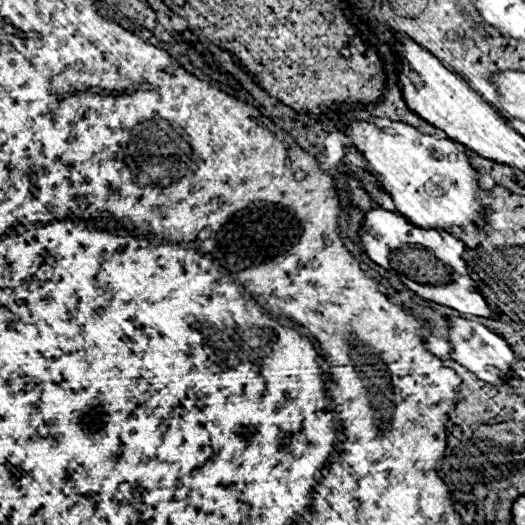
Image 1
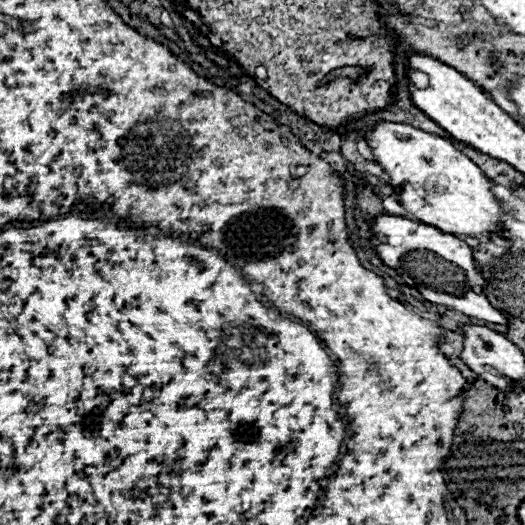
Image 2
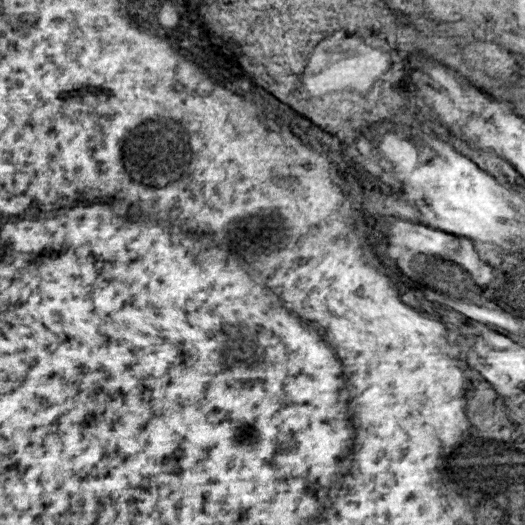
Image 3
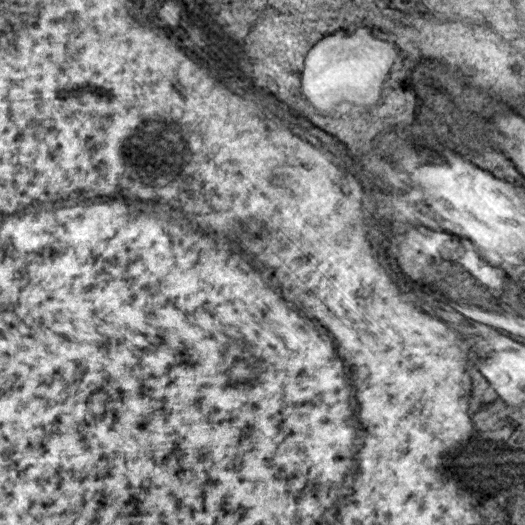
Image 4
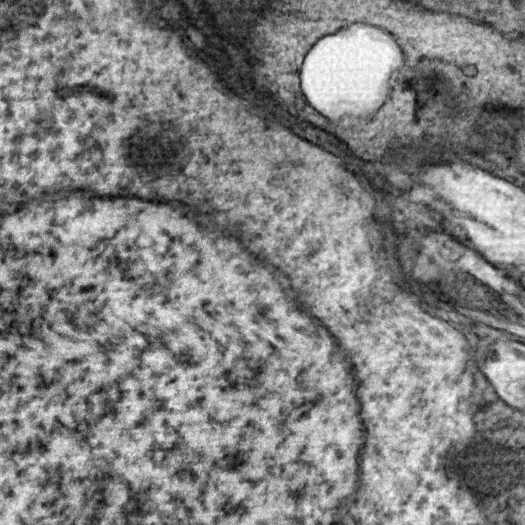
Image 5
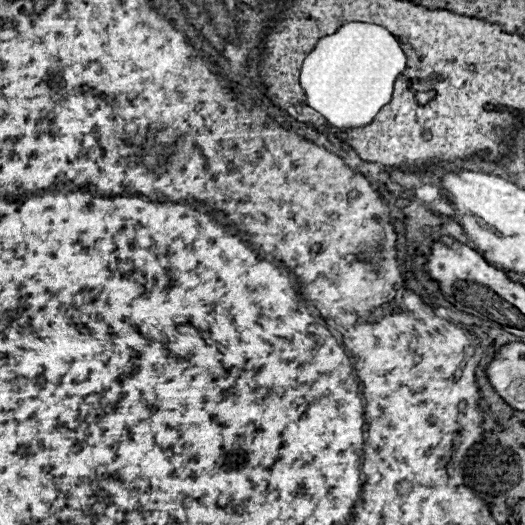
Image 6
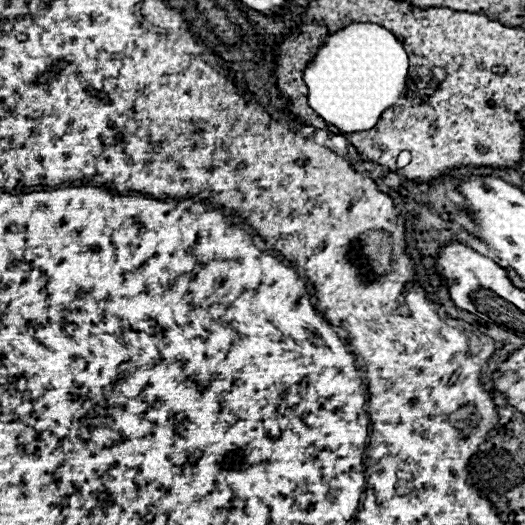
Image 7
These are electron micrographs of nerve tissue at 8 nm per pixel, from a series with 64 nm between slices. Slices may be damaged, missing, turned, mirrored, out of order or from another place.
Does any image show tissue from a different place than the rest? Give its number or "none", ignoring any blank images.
none

